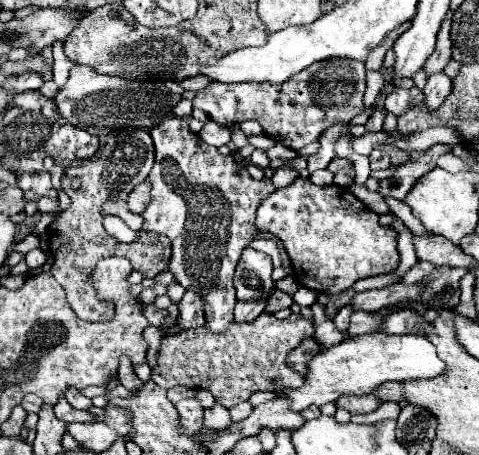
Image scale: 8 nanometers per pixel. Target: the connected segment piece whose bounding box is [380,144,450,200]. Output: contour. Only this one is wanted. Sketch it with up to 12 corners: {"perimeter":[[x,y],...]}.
{"perimeter":[[432,146],[420,160],[408,160],[392,178],[380,180],[386,196],[404,200],[412,186],[436,168],[450,148]]}

